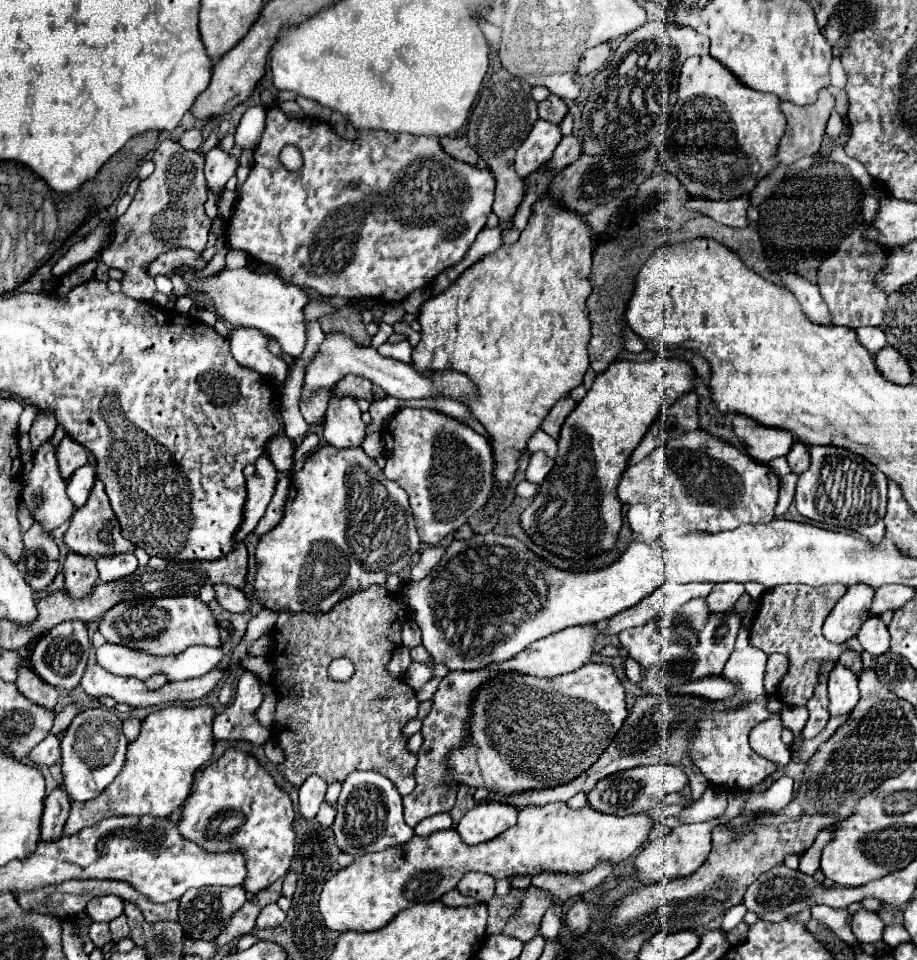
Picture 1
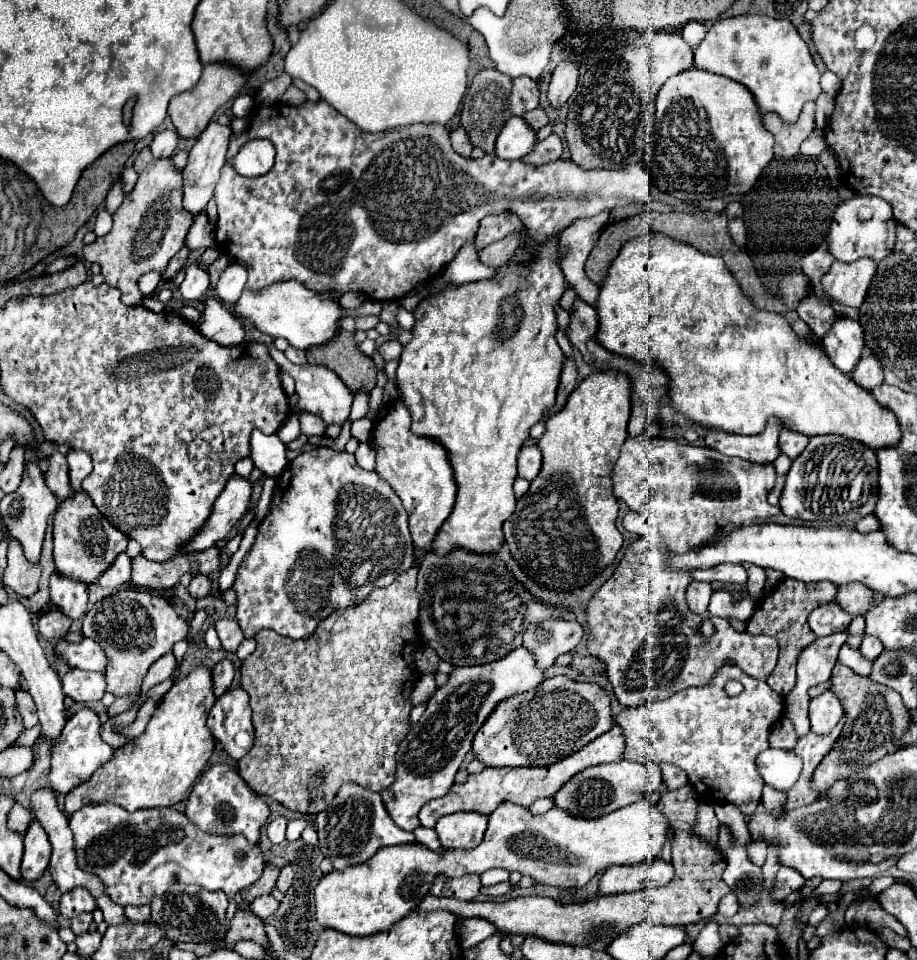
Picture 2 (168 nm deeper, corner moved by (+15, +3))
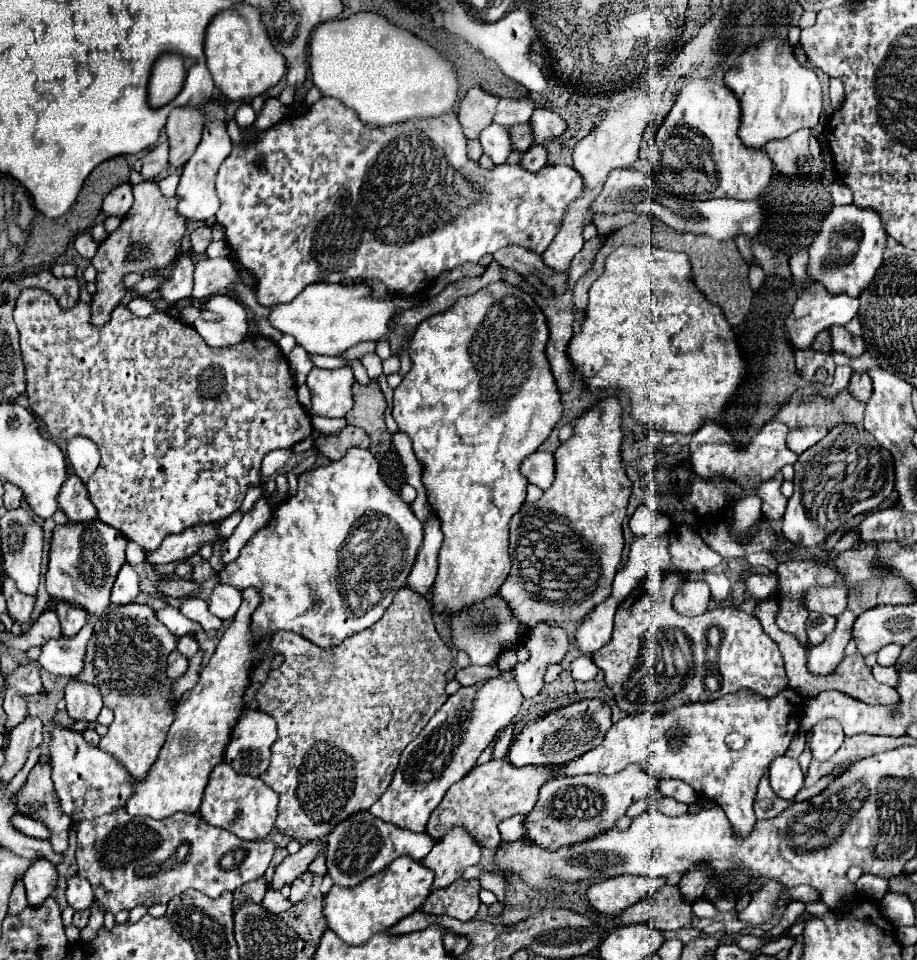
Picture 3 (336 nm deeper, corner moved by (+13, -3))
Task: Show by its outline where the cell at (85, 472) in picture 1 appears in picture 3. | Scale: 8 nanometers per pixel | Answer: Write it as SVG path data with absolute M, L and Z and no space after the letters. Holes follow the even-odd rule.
M75 436L67 442L67 458L75 470L75 474L87 482L93 472L97 470L97 464L99 464L99 450L97 446L83 438L83 436Z

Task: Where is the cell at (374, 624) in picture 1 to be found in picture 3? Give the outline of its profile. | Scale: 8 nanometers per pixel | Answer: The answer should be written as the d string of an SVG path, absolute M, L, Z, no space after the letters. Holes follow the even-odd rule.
M401 588L381 620L371 628L347 636L341 644L321 648L293 632L277 632L269 648L283 656L283 664L271 670L255 698L259 710L275 718L277 740L271 746L271 764L259 776L279 794L279 832L307 844L321 840L339 820L351 812L369 810L393 780L405 746L425 728L427 720L441 708L445 694L445 672L453 652L439 638L429 602L411 588Z

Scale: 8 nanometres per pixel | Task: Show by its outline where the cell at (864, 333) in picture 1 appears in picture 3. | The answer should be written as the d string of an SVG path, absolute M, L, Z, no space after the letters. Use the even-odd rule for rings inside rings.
M837 366L837 370L835 370L835 382L833 382L833 386L825 388L823 394L835 396L841 388L847 388L847 384L849 384L849 380L851 380L851 374L853 374L853 370L851 370L849 366Z

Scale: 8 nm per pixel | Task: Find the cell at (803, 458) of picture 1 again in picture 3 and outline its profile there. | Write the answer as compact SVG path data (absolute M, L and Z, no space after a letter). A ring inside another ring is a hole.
M805 426L805 428L789 430L787 446L789 446L789 450L793 450L799 456L807 448L811 448L813 444L817 444L827 432L829 432L829 428L821 428L821 426Z

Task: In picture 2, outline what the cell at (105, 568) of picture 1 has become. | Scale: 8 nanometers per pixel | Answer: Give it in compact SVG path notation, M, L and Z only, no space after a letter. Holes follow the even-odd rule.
M119 554L117 560L113 562L113 566L101 574L99 586L117 590L123 584L129 584L129 578L131 578L131 558L127 554Z

